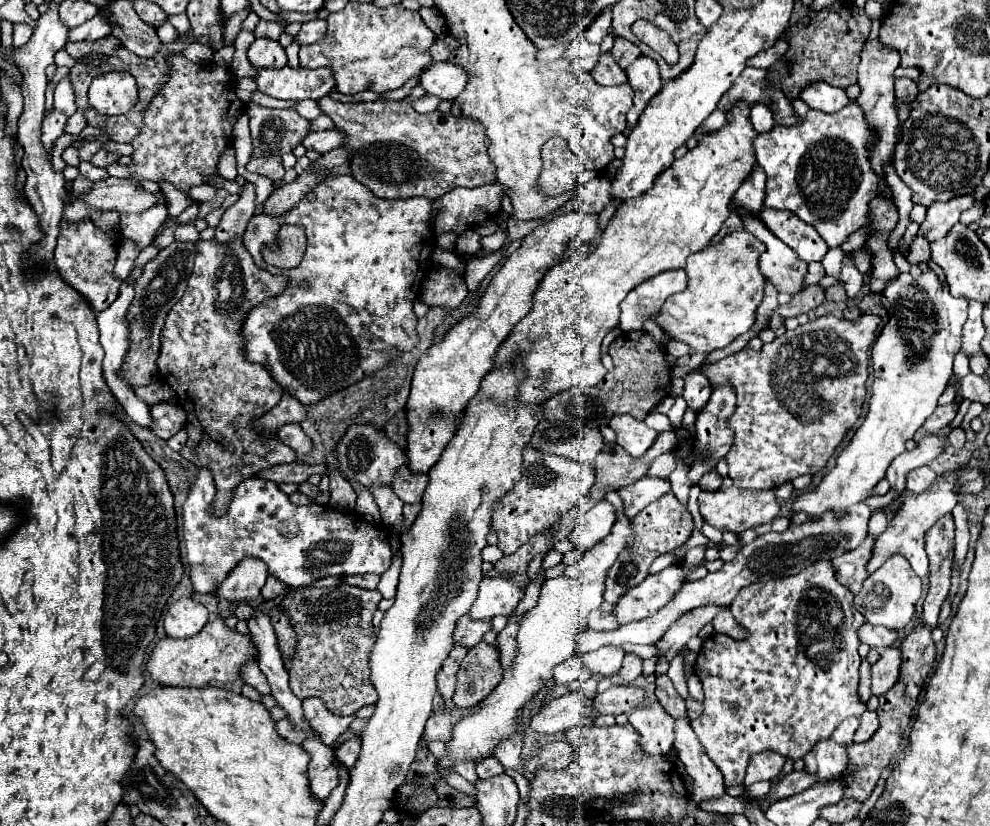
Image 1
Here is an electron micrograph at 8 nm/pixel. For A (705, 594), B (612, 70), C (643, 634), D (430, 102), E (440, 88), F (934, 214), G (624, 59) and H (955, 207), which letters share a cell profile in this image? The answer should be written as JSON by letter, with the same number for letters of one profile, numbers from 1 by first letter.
{"A":1,"B":2,"C":1,"D":3,"E":4,"F":5,"G":6,"H":5}

